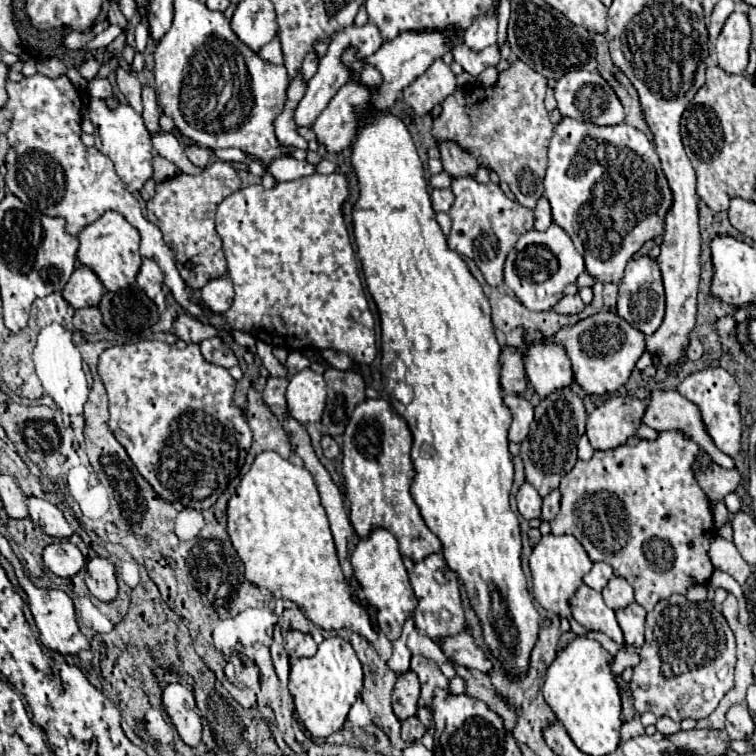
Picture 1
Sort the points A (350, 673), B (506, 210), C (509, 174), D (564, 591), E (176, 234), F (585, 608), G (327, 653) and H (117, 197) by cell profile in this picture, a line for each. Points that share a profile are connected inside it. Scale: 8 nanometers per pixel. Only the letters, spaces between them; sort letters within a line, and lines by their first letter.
A G
B
C
D
E
F
H

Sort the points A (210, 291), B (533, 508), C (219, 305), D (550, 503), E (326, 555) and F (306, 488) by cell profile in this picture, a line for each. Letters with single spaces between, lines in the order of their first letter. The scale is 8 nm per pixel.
A C
B
D
E F

